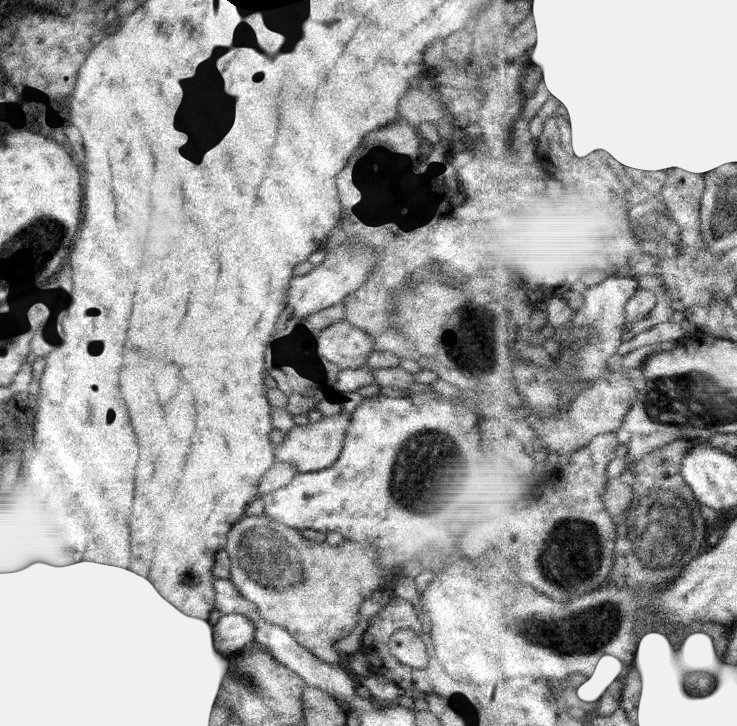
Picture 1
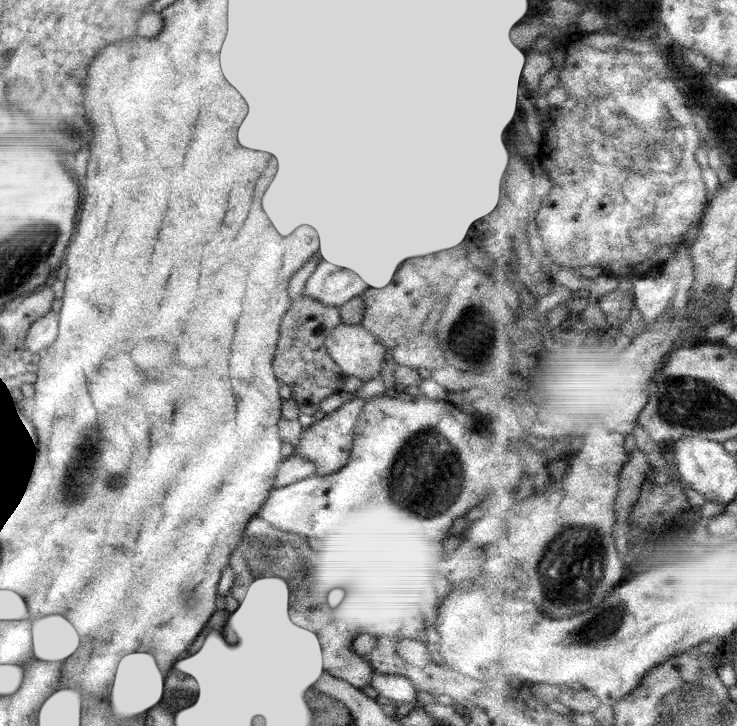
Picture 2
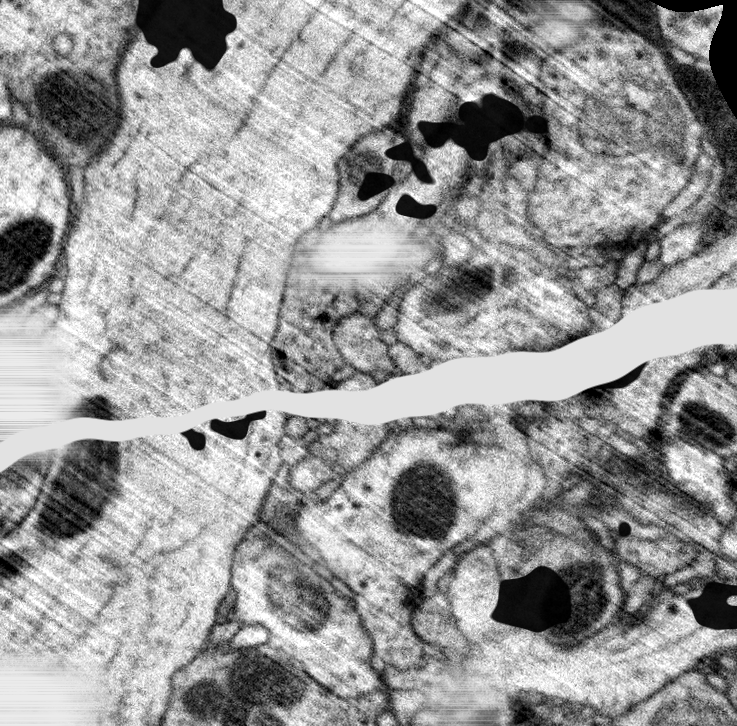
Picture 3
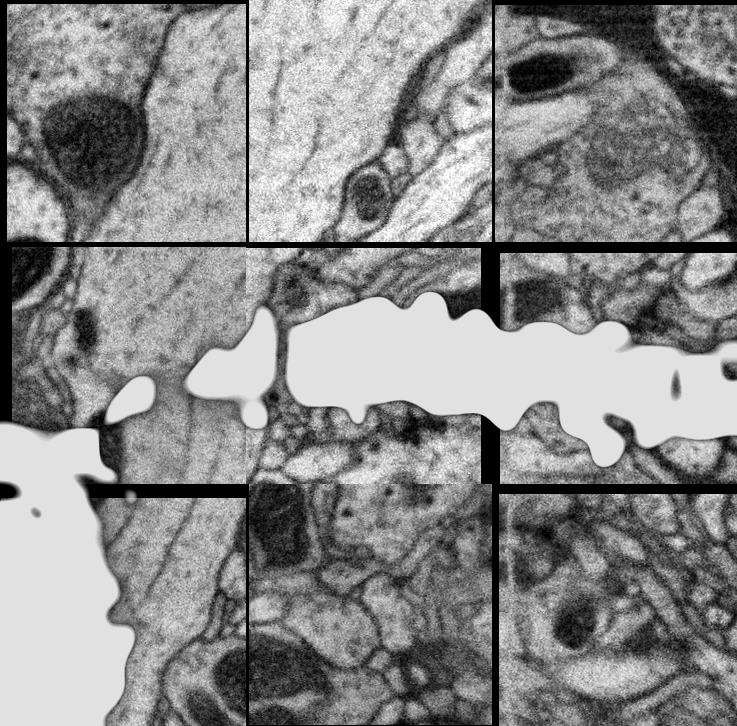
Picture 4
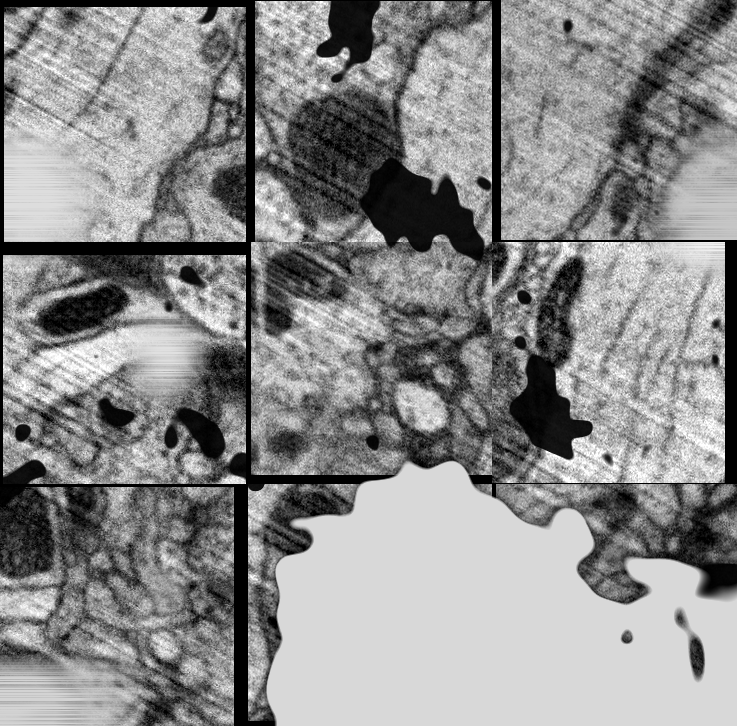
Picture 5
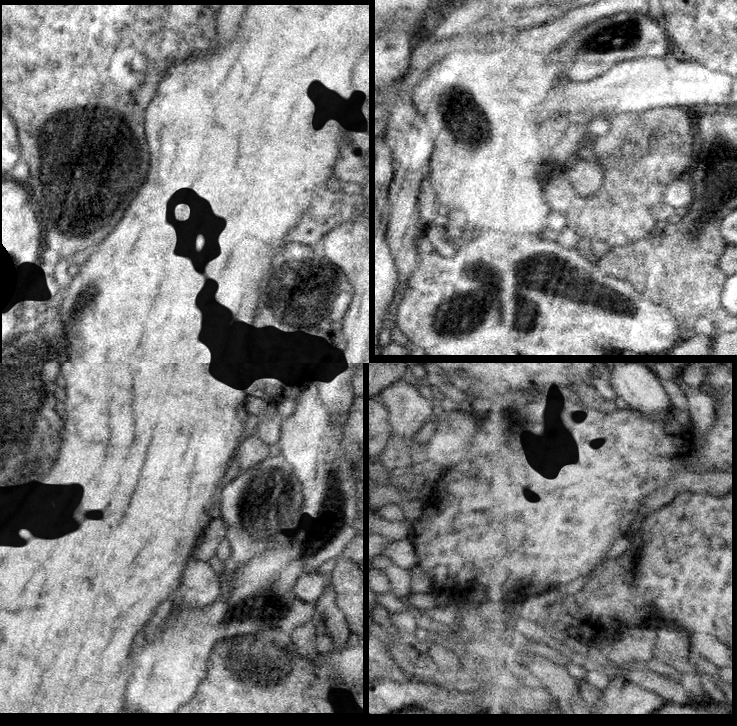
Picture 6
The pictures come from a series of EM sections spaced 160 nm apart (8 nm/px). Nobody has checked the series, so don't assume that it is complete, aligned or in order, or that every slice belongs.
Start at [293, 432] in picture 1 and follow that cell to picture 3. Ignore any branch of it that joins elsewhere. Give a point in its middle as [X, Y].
[357, 432]

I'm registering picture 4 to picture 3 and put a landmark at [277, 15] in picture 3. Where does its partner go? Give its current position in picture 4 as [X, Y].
[282, 24]

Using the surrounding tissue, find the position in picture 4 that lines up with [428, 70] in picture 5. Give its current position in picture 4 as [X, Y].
[179, 73]

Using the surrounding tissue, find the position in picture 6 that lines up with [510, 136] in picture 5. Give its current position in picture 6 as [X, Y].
[257, 144]

